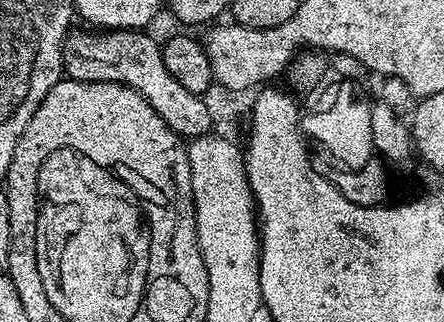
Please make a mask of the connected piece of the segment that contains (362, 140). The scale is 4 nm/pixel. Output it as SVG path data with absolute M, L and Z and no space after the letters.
M352 80L341 81L332 104L318 112L306 113L301 117L300 128L309 140L320 144L322 149L336 164L350 169L359 169L374 156L374 143L372 142L371 101L367 101L359 92L356 82Z

